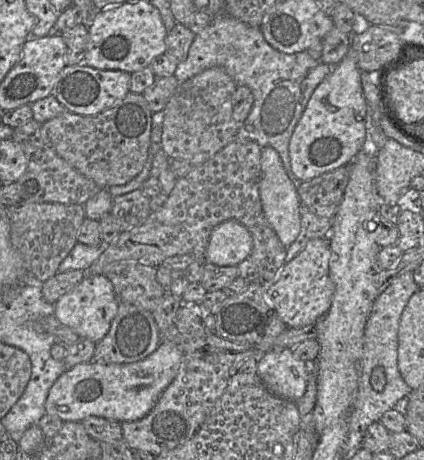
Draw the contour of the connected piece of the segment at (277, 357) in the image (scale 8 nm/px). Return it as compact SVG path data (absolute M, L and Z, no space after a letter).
M289 348L261 354L257 374L265 387L277 397L296 402L306 391L306 364L296 358Z

